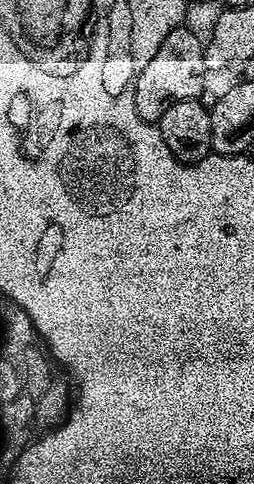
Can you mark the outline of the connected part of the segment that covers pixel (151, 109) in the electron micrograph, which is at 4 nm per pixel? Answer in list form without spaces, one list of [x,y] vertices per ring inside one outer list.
[[[184,24],[176,26],[174,32],[170,32],[170,36],[166,36],[166,40],[162,40],[162,48],[158,48],[158,52],[154,52],[154,60],[150,60],[150,64],[146,64],[146,68],[142,68],[142,72],[136,77],[134,108],[138,108],[138,116],[142,116],[142,120],[153,124],[159,123],[162,112],[166,112],[166,108],[170,108],[170,104],[178,104],[178,100],[199,99],[201,97],[200,93],[204,90],[204,74],[206,75],[205,43],[194,31],[187,30],[186,27],[187,25]]]

